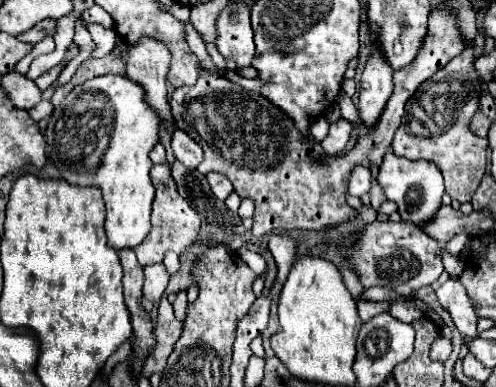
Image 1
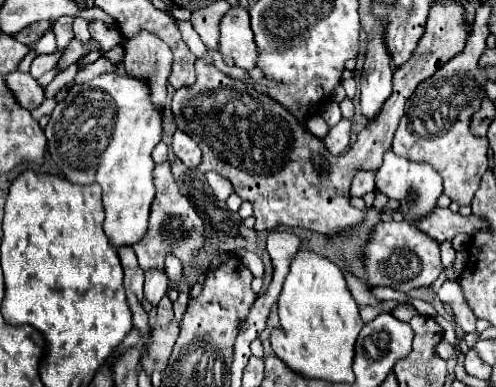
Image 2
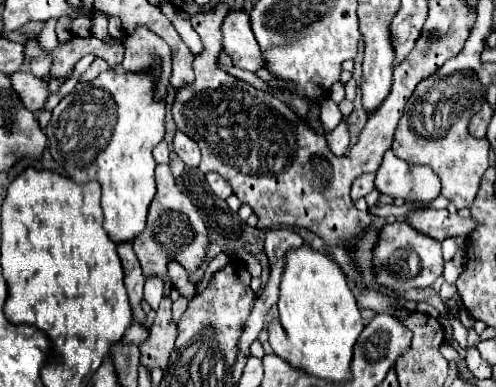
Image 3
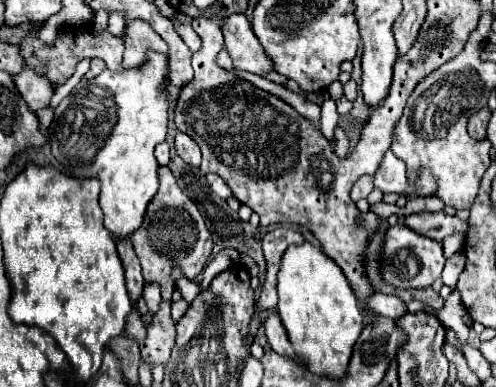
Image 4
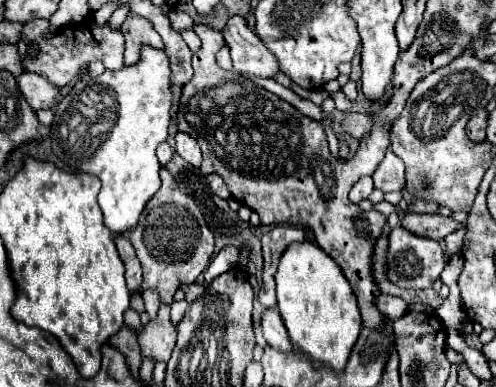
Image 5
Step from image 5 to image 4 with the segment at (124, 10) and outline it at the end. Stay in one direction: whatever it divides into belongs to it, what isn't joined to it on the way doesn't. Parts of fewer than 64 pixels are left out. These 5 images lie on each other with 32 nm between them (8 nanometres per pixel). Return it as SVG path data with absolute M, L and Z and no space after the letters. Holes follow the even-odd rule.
M113 12L109 16L108 30L115 36L123 36L125 28L125 18L121 12Z

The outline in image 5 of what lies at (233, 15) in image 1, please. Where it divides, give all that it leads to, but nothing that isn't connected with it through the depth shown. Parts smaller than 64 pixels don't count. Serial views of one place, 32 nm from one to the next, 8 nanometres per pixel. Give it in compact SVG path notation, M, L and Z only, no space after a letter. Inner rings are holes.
M230 18L222 34L226 46L230 48L236 72L252 74L258 78L274 78L282 72L276 56L268 52L262 40L248 28L244 18Z

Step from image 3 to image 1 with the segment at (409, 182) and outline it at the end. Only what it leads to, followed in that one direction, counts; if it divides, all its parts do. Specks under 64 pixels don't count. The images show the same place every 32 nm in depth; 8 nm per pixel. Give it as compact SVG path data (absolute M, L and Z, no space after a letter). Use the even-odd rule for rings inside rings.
M388 150L384 154L384 162L380 166L376 180L378 180L380 188L384 190L386 198L394 200L398 204L398 212L400 212L402 220L406 220L406 222L416 222L420 226L422 220L434 216L436 210L440 208L440 198L444 194L444 182L442 182L442 174L438 172L438 168L432 162L404 160Z

